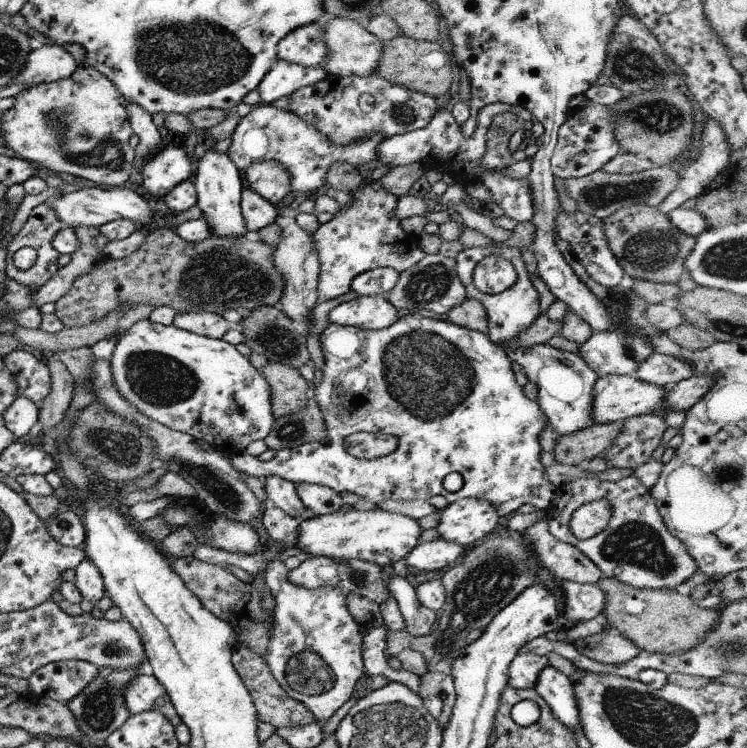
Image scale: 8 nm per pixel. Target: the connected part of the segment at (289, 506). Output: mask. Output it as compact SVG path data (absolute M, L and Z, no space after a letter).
M267 476L262 479L262 483L267 505L277 507L285 514L300 520L313 517L313 514L306 512L305 506L301 506L294 483L277 478L277 476Z

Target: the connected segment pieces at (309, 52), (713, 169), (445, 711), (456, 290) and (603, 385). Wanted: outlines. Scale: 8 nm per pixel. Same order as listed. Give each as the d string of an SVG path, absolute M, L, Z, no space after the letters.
M311 22L285 34L276 44L277 59L301 66L323 67L327 58L327 48L323 42L321 22Z
M704 116L704 126L700 136L701 148L697 158L686 166L680 173L681 178L673 192L665 196L665 200L657 206L661 214L666 215L670 210L680 207L685 200L697 197L702 190L728 166L731 150L727 146L727 138L719 124Z
M426 671L419 675L417 694L425 706L425 710L435 718L435 722L444 729L454 704L453 681L442 672Z
M439 254L425 255L415 265L398 273L395 286L385 295L400 313L413 313L414 310L429 310L433 314L445 314L453 306L465 300L466 294L457 273L455 264Z
M605 375L597 377L593 382L593 406L591 406L591 414L593 414L593 424L609 424L615 421L623 422L627 418L639 416L639 414L659 414L661 420L666 426L679 430L683 426L684 412L665 412L665 388L661 386L653 386L646 382L639 382L632 375Z

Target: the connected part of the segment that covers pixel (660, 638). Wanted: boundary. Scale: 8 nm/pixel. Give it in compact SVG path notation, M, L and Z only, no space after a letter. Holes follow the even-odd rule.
M603 576L596 585L605 598L601 619L610 630L617 631L641 651L665 655L687 652L705 639L705 634L717 624L719 618L719 611L699 608L696 601L681 596L675 589L637 589ZM629 602L631 608L627 610Z

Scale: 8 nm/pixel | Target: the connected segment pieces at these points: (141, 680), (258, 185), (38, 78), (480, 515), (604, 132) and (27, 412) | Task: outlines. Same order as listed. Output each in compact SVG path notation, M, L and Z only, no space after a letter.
M153 675L133 676L123 690L123 704L129 716L157 710L171 726L177 726L181 722L165 690Z
M273 160L253 162L243 170L243 183L267 202L282 203L285 196L292 194L289 174L281 164Z
M47 42L29 51L25 66L13 78L13 84L38 84L69 78L78 67L61 45Z
M462 498L447 504L440 512L440 518L433 530L439 539L469 546L479 538L491 533L499 520L497 509L489 506L489 502Z
M588 101L577 110L569 109L565 122L559 127L555 148L550 156L552 175L568 180L584 177L601 169L605 162L620 151L611 132L613 126L615 124L611 107L599 106Z
M25 396L15 397L11 406L3 413L3 422L16 440L22 441L29 428L37 422L38 407Z

